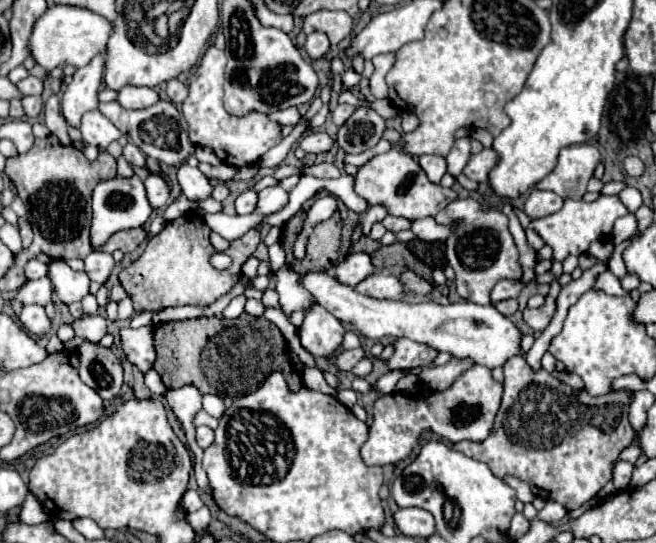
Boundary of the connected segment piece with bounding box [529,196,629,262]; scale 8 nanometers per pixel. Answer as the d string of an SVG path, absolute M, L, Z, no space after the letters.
M601 196L595 202L583 202L583 200L565 200L563 208L547 218L539 218L539 220L531 220L529 228L535 230L545 244L549 244L553 248L553 258L555 260L563 260L569 254L583 254L587 252L589 244L593 240L605 238L611 234L613 222L621 216L629 214L629 210L625 208L625 204L619 200L619 196Z

